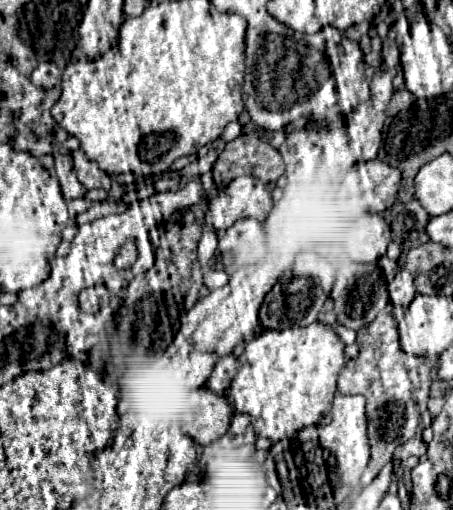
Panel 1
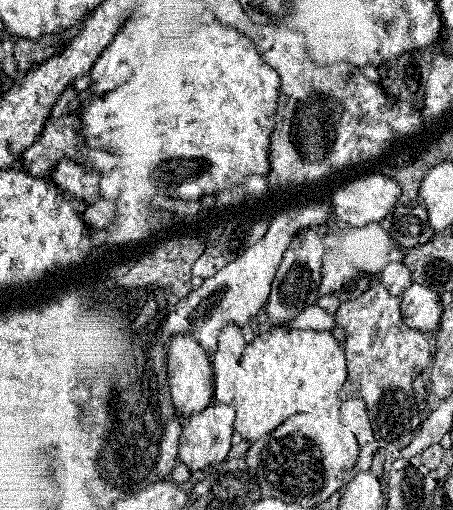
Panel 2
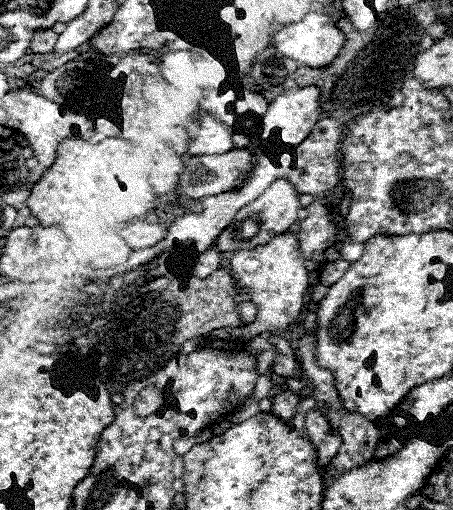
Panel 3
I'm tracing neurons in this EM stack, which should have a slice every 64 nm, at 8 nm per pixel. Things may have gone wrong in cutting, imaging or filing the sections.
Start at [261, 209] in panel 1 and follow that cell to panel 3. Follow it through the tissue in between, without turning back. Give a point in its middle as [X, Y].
[274, 275]

